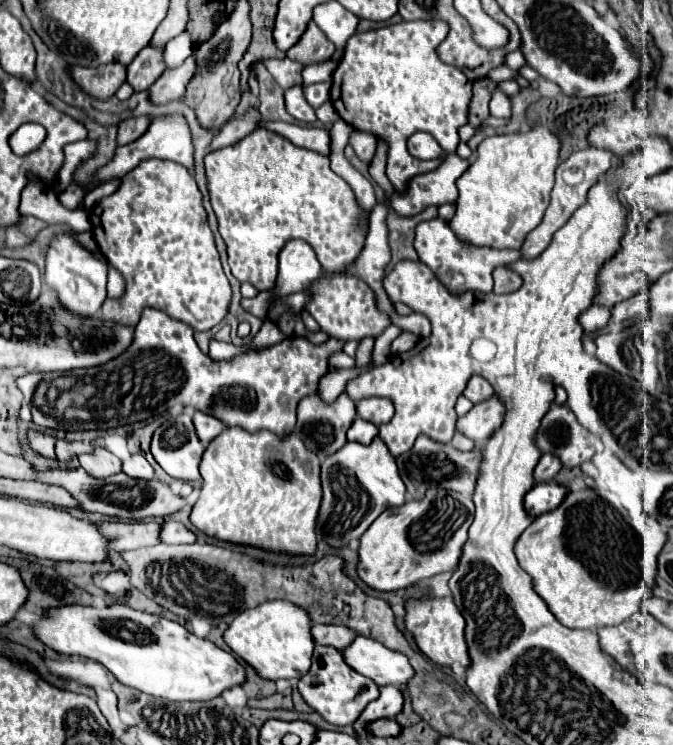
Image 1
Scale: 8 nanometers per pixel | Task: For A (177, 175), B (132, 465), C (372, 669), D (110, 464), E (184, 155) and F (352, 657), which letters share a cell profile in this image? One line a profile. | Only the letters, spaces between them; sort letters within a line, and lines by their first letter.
A
B
C F
D
E

